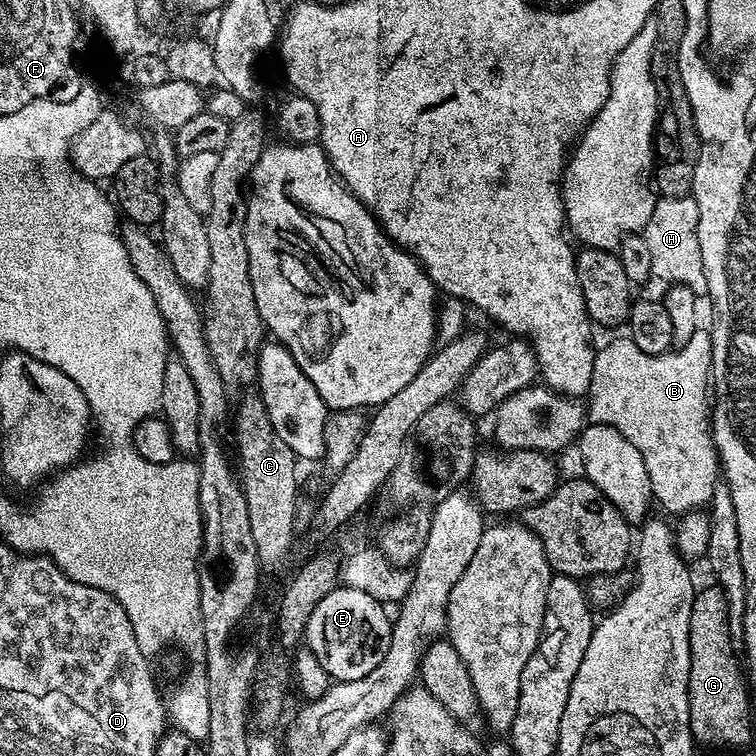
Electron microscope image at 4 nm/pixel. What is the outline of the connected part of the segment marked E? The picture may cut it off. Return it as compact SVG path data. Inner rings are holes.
M333 590L321 598L318 606L314 606L314 612L310 614L304 627L303 643L317 656L322 669L326 670L333 681L366 678L366 674L374 670L378 662L382 662L385 651L390 646L392 624L384 624L384 612L385 609L378 606L376 601L369 600L366 594L351 590Z

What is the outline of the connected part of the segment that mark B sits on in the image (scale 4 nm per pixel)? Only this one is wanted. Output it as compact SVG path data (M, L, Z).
M711 331L706 336L693 336L686 345L660 356L642 354L631 338L623 339L612 340L596 352L592 387L586 400L587 419L593 424L605 424L620 431L642 454L650 474L652 499L657 505L660 503L666 511L677 514L703 509L711 501L722 472L710 431Z

